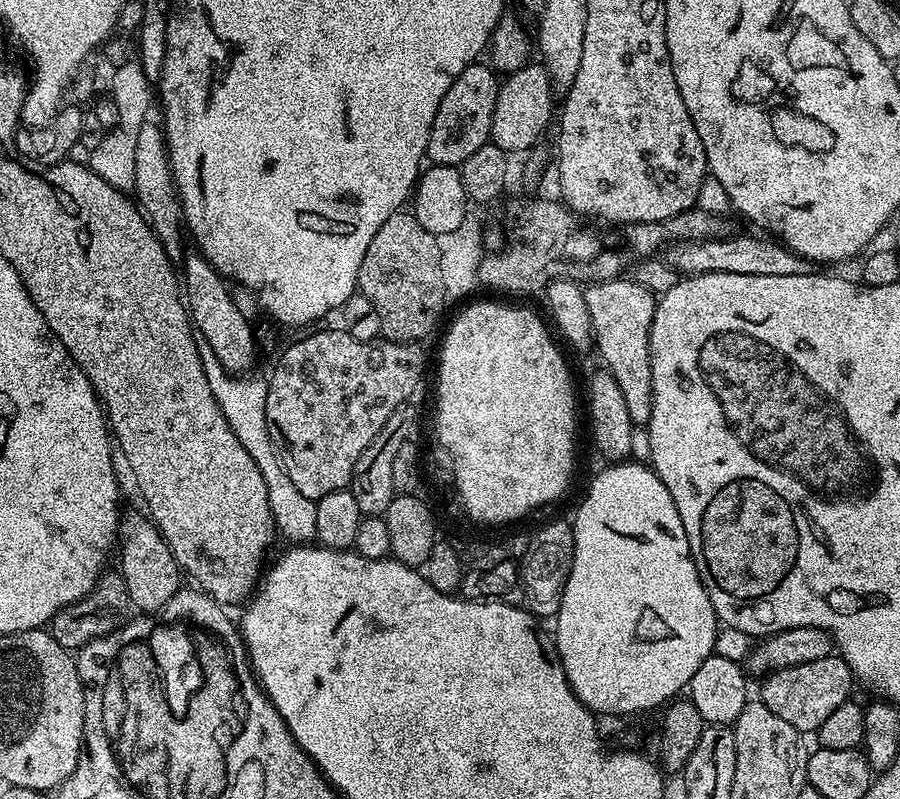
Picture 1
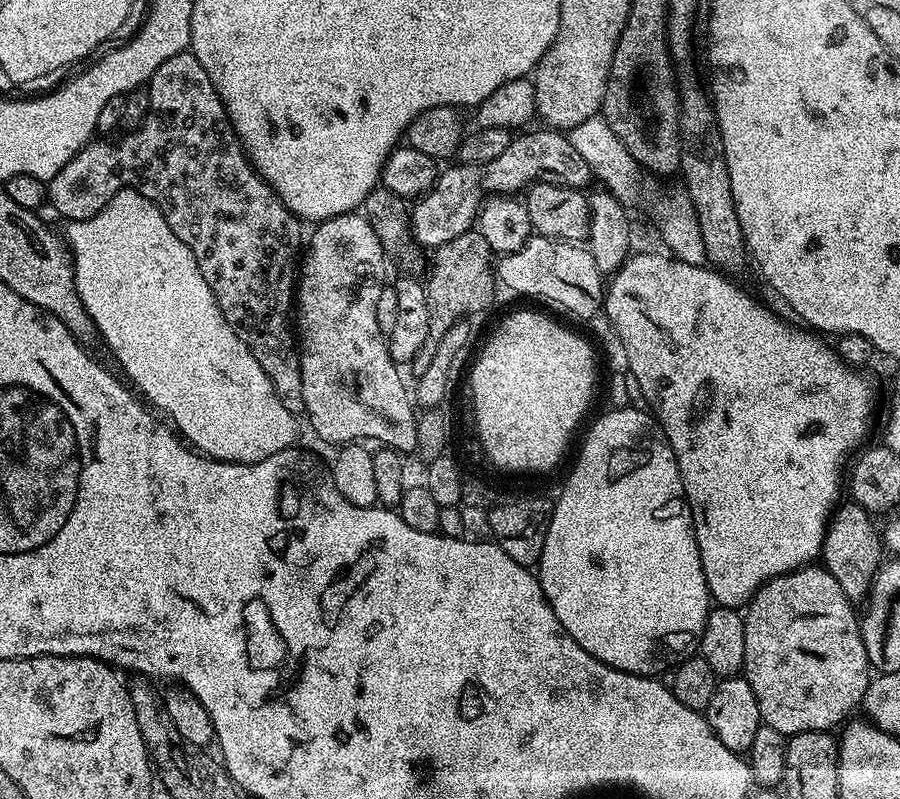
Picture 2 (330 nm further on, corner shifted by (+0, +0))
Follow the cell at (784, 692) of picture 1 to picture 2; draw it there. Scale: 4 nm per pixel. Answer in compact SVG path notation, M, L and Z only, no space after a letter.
M805 566L797 568L794 572L784 572L780 576L770 578L748 601L746 611L743 613L746 654L744 655L742 675L745 680L750 682L750 690L754 690L754 698L758 698L758 710L763 724L778 730L786 738L797 736L803 732L827 732L835 729L835 724L837 726L843 725L855 713L852 711L861 707L868 689L870 665L866 654L866 646L864 645L862 624L858 619L858 612L856 616L856 612L852 608L855 608L853 601L848 599L848 595L842 590L842 586L838 586L834 574L830 574L827 568L823 566Z

